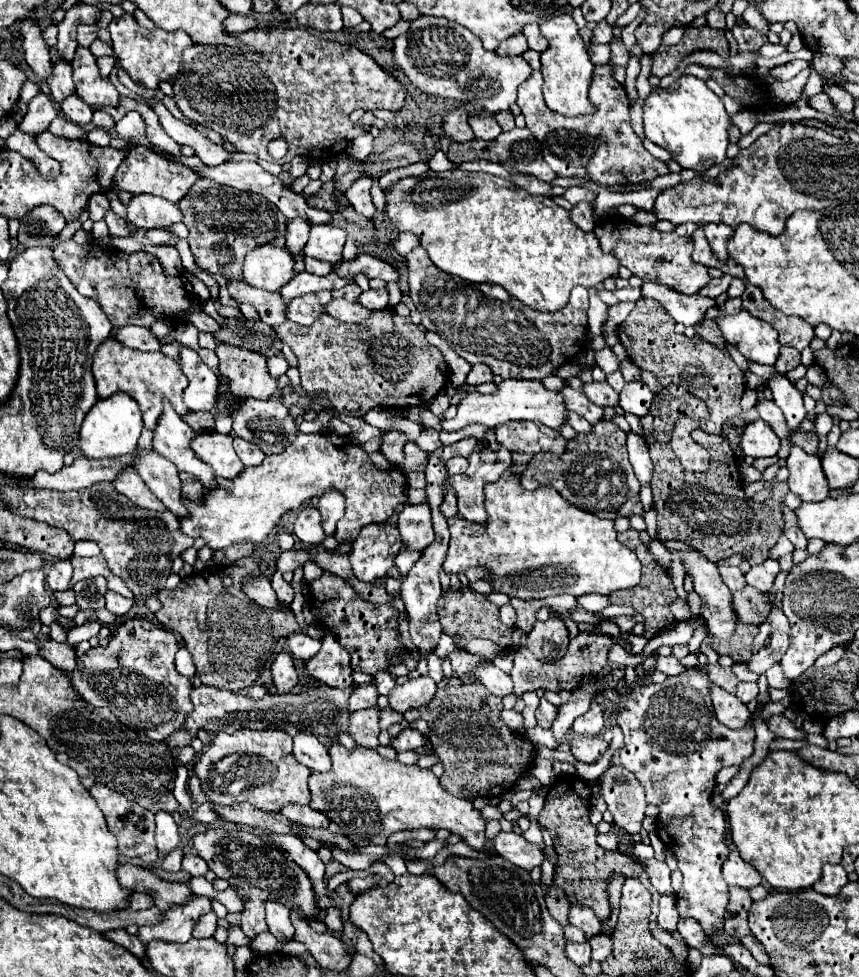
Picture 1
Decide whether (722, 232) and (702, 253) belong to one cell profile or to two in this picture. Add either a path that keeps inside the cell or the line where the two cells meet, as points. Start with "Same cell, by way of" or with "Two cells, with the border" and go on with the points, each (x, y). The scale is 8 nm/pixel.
Two cells, with the border (702, 227), (716, 256), (721, 261), (728, 261), (729, 259)

